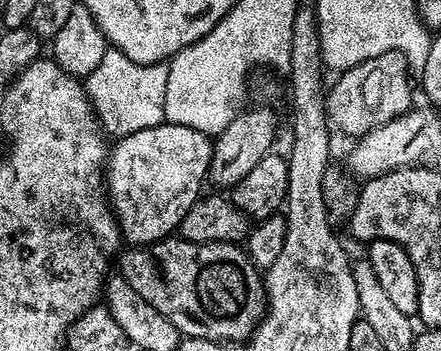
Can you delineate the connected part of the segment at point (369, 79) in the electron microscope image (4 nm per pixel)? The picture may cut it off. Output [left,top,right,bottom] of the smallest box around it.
[325,53,414,139]

